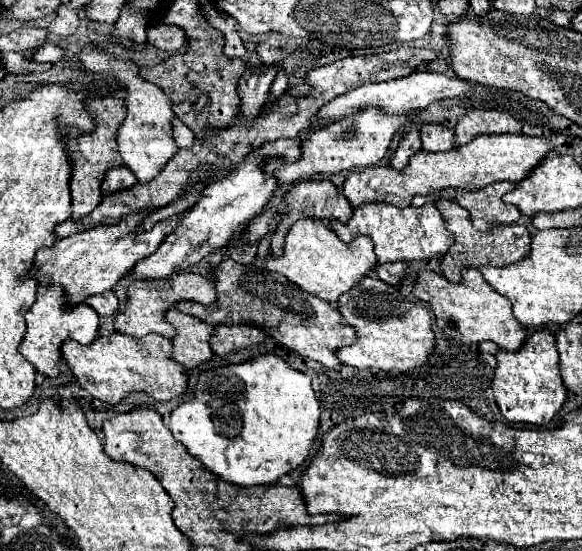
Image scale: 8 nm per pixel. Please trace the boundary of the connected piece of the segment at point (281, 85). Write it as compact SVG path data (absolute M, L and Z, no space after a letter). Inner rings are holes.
M283 69L277 72L273 84L274 84L274 100L270 101L275 101L275 99L278 99L288 88L289 80L285 75Z

